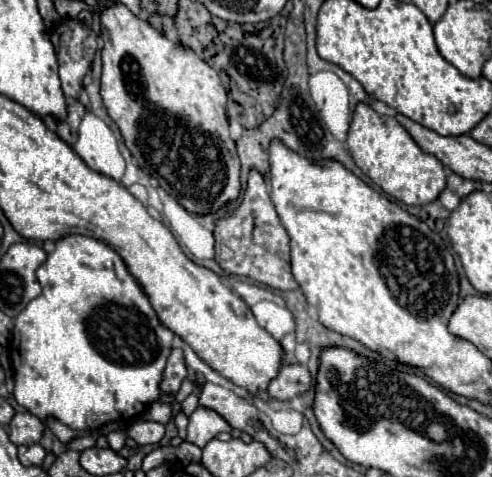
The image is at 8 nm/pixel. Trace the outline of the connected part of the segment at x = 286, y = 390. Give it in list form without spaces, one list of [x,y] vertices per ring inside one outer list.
[[[282,364],[276,378],[268,384],[268,396],[274,400],[290,400],[312,388],[310,372],[304,364]]]

